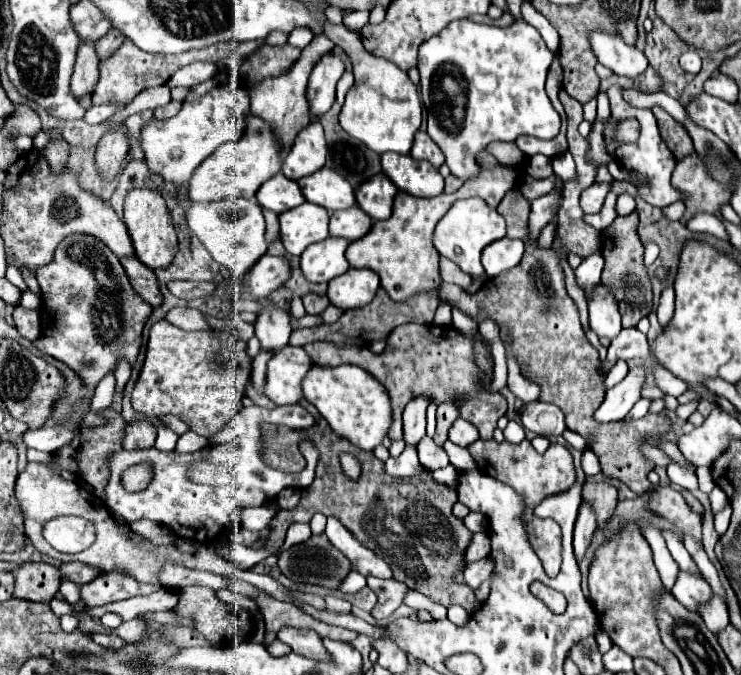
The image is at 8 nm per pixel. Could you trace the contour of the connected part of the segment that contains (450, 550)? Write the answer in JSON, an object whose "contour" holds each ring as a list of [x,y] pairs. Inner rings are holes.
{"contour":[[[303,399],[301,405],[315,417],[315,425],[305,429],[301,433],[301,439],[309,439],[317,447],[321,443],[321,461],[317,463],[315,481],[311,487],[303,489],[299,505],[291,511],[279,511],[271,521],[271,533],[265,547],[281,547],[287,527],[291,523],[309,523],[317,511],[327,517],[335,515],[359,539],[359,543],[375,551],[391,565],[397,581],[407,583],[411,589],[427,595],[441,605],[465,605],[467,613],[473,613],[479,607],[473,591],[451,581],[453,573],[463,573],[463,553],[473,537],[463,521],[451,513],[451,507],[457,503],[457,493],[443,483],[435,483],[431,475],[391,479],[383,471],[383,461],[379,461],[371,451],[363,451],[349,439],[337,435],[309,401]],[[341,453],[353,453],[361,461],[363,471],[357,481],[335,479],[335,469],[339,469]]]}

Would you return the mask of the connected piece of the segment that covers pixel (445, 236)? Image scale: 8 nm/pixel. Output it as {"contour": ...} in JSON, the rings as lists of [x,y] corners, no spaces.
{"contour":[[[471,197],[471,199],[461,199],[443,215],[443,219],[435,227],[433,243],[435,243],[435,249],[441,255],[447,255],[449,259],[453,259],[457,255],[457,265],[461,265],[461,269],[465,273],[485,277],[485,271],[483,271],[481,259],[479,259],[481,251],[489,243],[503,239],[503,237],[505,237],[505,219],[497,213],[497,209],[483,203],[483,199]]]}

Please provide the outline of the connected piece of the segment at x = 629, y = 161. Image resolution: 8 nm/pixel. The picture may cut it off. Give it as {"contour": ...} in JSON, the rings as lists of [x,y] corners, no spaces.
{"contour":[[[617,85],[609,87],[607,89],[607,95],[609,95],[609,101],[611,101],[611,117],[613,119],[629,119],[629,117],[637,117],[637,121],[641,123],[641,137],[637,143],[625,143],[621,145],[617,151],[615,151],[615,159],[629,171],[635,171],[639,175],[643,175],[647,179],[647,185],[653,189],[653,191],[661,191],[659,195],[641,195],[641,199],[653,207],[667,207],[675,201],[681,201],[683,195],[679,191],[675,191],[671,187],[671,171],[675,169],[675,157],[673,153],[669,151],[669,147],[663,143],[661,139],[661,149],[659,149],[659,127],[657,127],[657,119],[655,115],[649,111],[649,109],[637,109],[637,107],[631,107],[629,103],[623,101],[621,97],[621,89]]]}

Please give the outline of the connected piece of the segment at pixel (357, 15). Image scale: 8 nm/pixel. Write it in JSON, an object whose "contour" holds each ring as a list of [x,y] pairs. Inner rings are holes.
{"contour":[[[353,11],[343,17],[344,26],[352,32],[356,32],[368,23],[369,12]]]}

